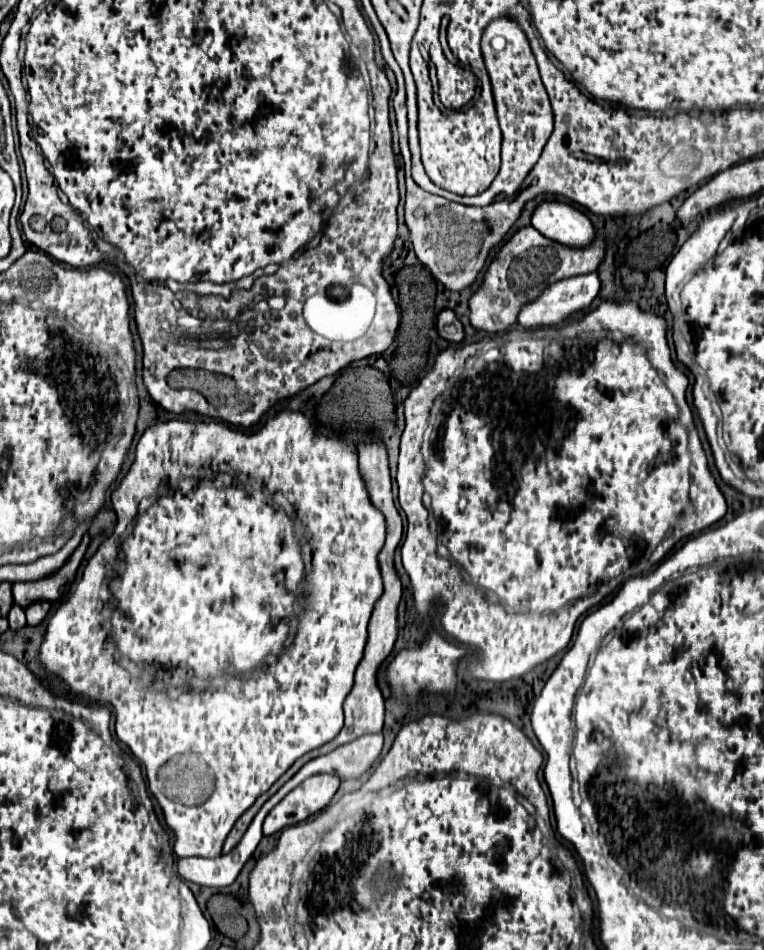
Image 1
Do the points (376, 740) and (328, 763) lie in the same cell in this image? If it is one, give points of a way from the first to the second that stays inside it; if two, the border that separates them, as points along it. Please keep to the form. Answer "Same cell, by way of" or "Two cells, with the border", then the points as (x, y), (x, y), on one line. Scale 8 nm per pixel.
Same cell, by way of (347, 767)

